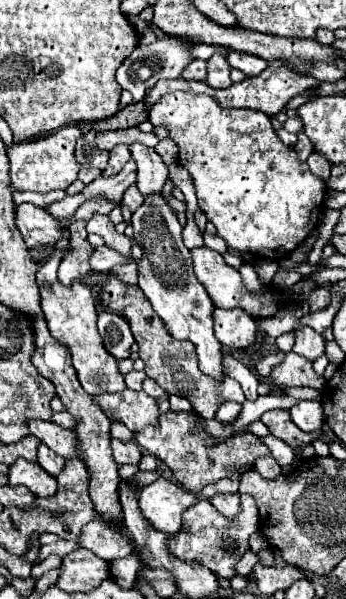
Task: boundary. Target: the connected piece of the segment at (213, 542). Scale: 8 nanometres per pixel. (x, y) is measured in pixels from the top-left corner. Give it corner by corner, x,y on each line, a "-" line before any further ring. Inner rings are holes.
247,494
241,496
241,510
233,518
227,518
227,516
219,514
207,500
201,500
195,506
191,506
189,510
185,510
185,514
183,514
183,532
171,538
171,550
181,560
187,560
187,562
195,562
197,560
199,564
207,566
217,576
233,578
235,576
233,566
249,550
247,538
253,532
257,532
257,528
259,528
259,518
257,518
257,508
253,506
253,498
251,496
247,496
-
221,538
235,538
237,540
237,550
233,554
223,554
221,546
217,546
217,542
221,542

